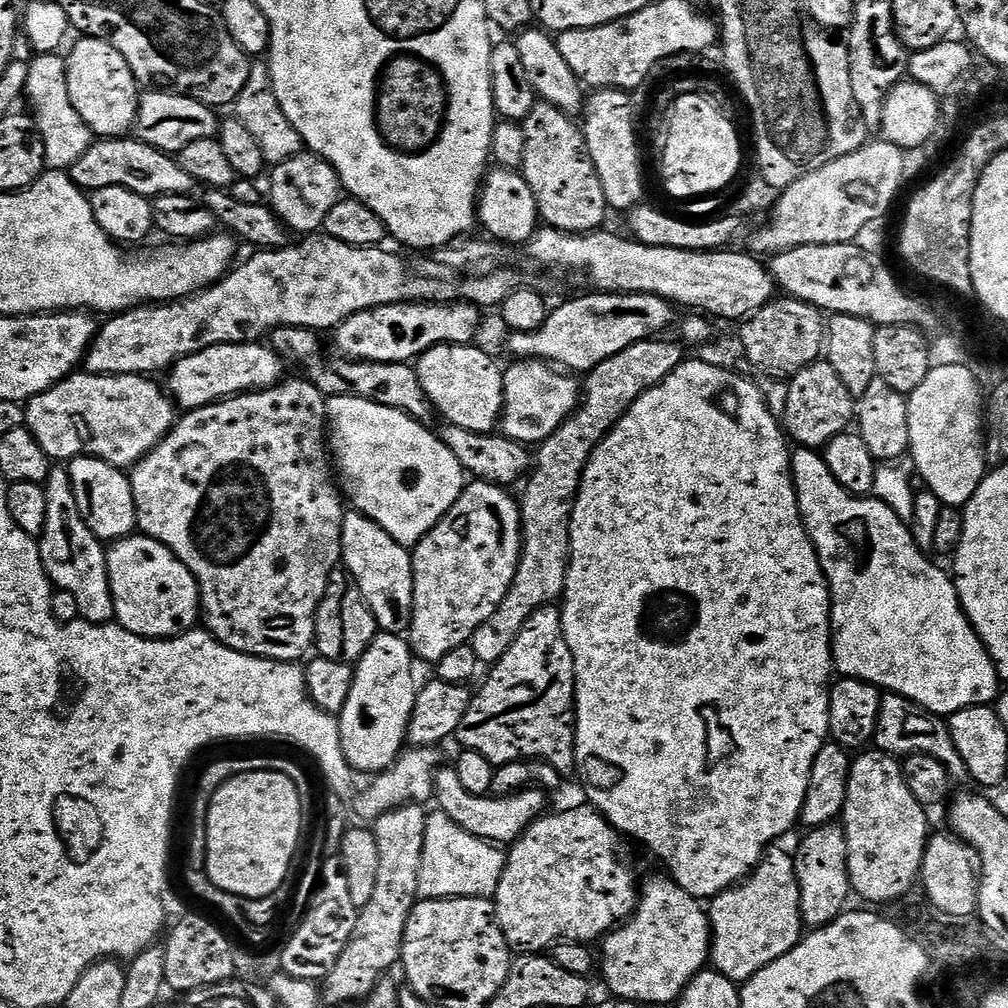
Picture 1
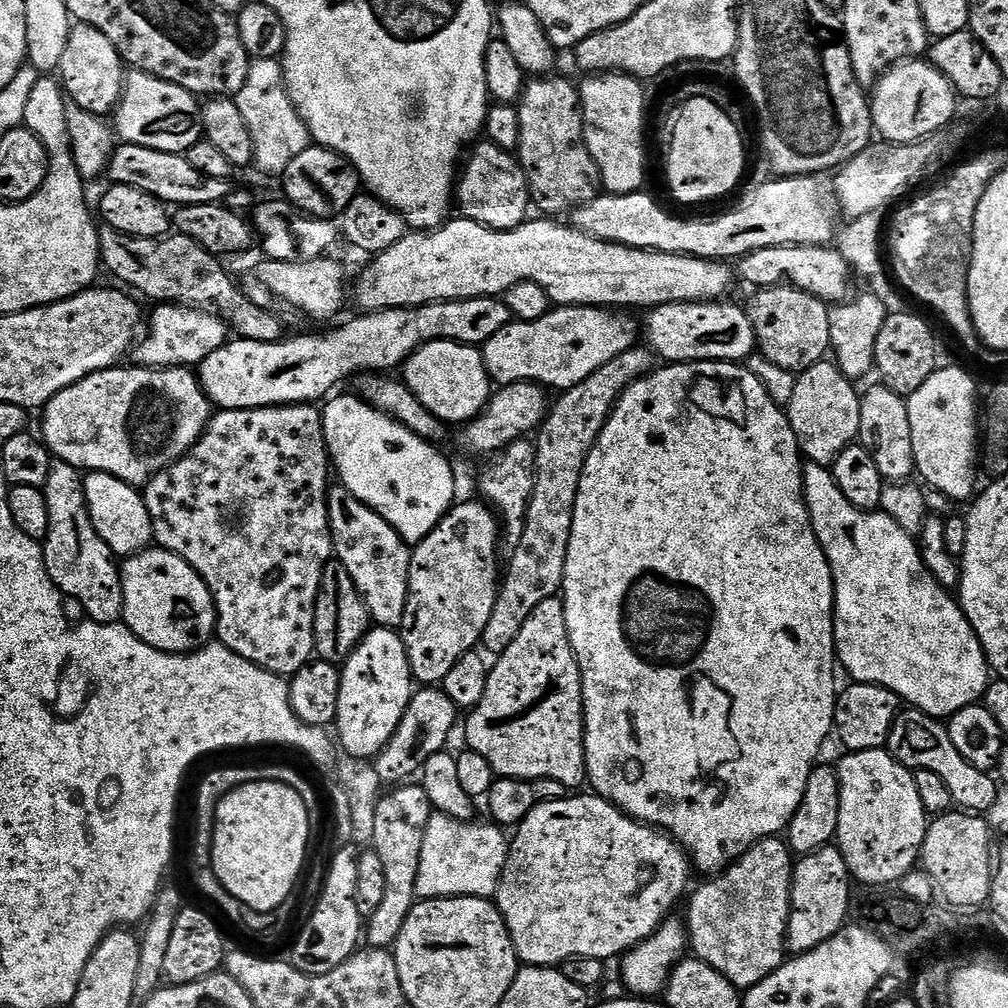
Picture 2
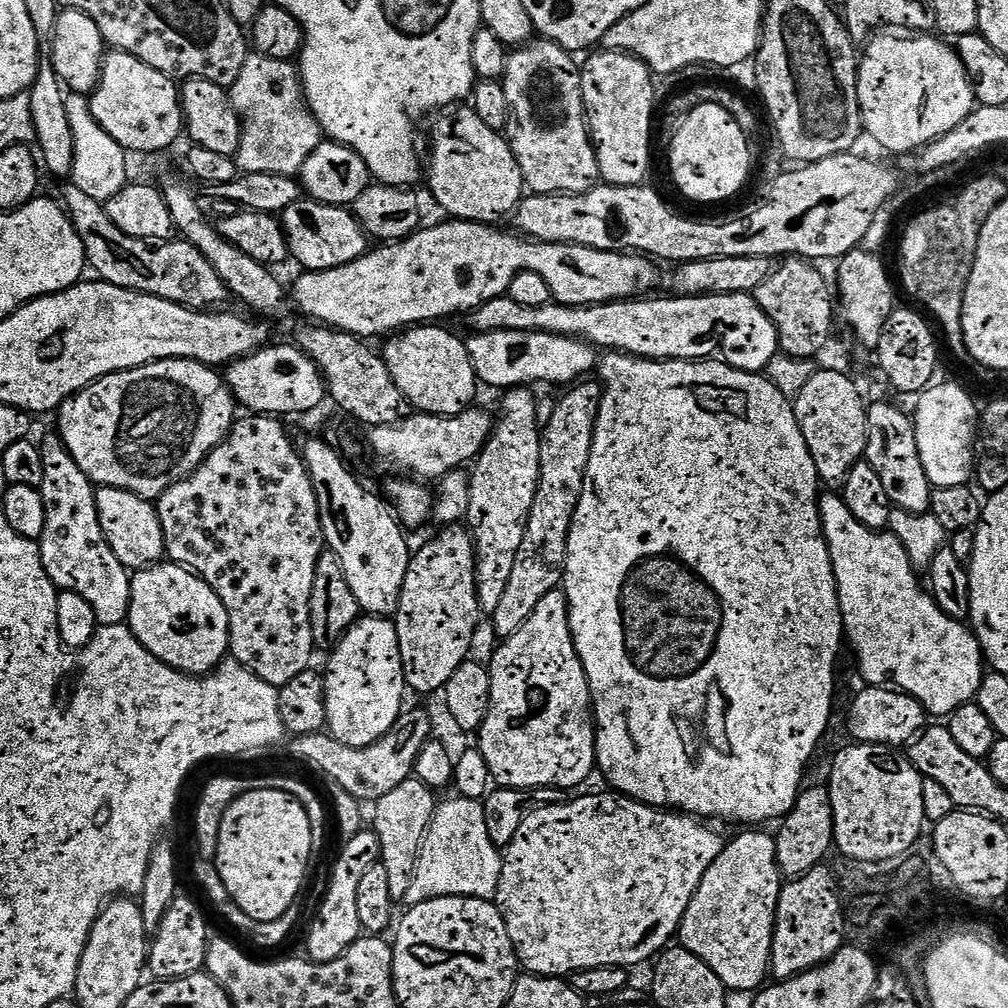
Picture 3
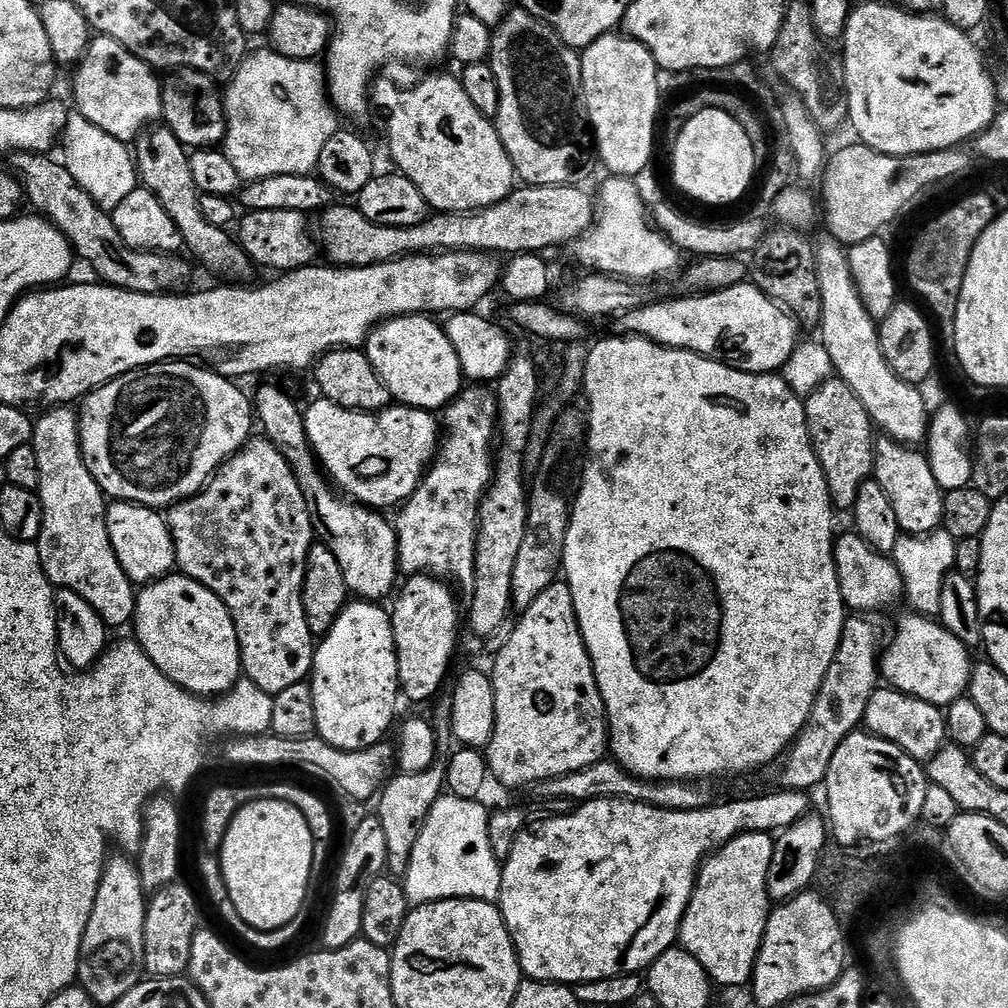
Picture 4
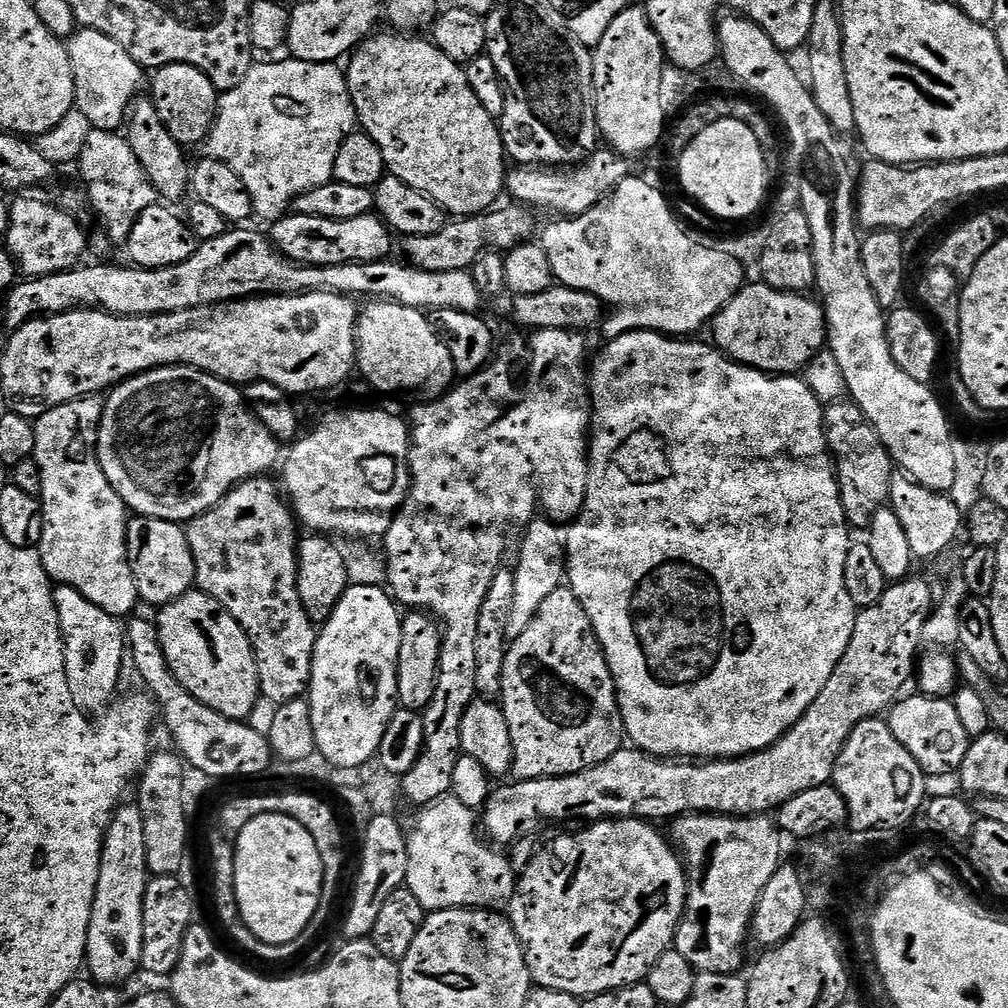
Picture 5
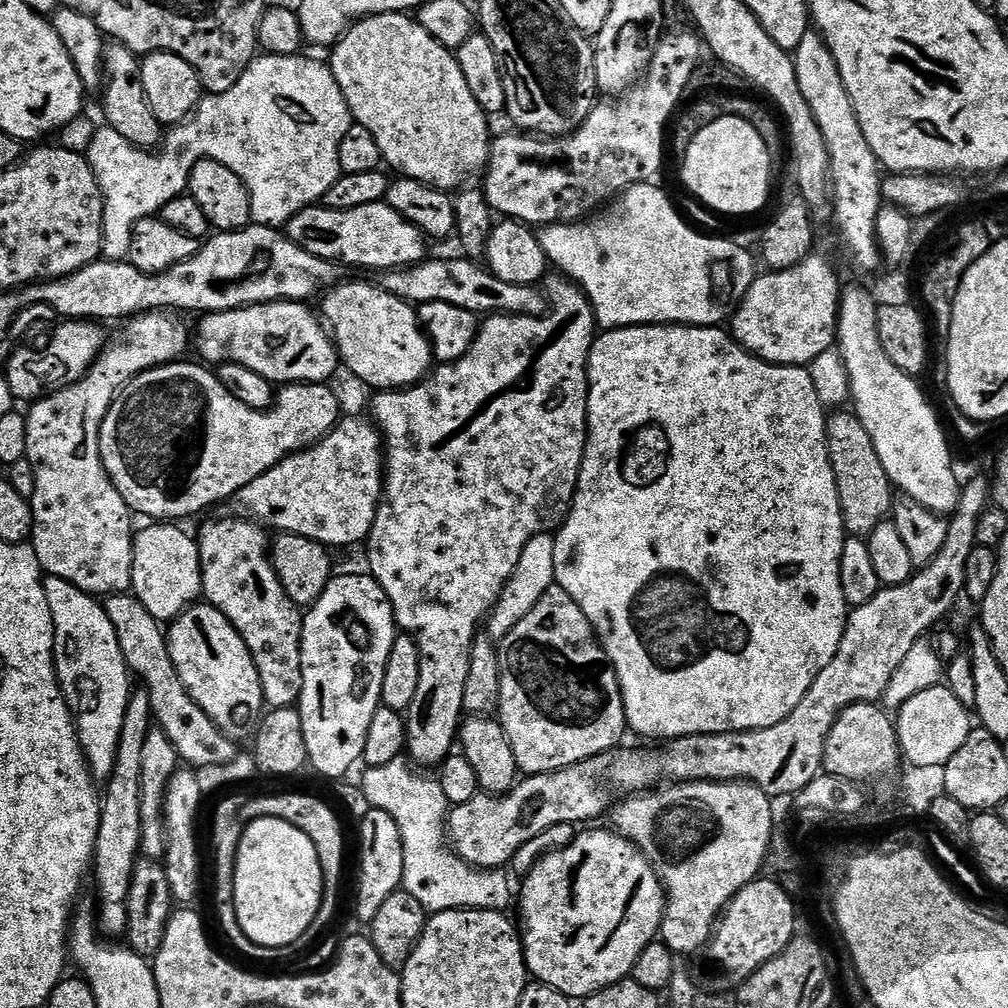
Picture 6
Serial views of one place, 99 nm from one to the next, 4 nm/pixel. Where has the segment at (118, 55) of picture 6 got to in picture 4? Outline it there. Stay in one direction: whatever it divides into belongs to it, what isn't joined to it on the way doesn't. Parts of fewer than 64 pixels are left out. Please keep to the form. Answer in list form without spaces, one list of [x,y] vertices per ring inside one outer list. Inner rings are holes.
[[[149,126],[134,141],[134,159],[139,183],[150,190],[150,194],[154,194],[158,202],[162,202],[162,210],[170,214],[174,226],[178,226],[178,234],[182,234],[187,255],[213,272],[220,279],[217,281],[227,282],[232,286],[251,285],[255,281],[252,279],[256,272],[258,273],[257,265],[252,263],[239,239],[228,228],[219,228],[208,222],[199,208],[201,193],[194,186],[189,149],[178,142],[178,138],[168,127]]]

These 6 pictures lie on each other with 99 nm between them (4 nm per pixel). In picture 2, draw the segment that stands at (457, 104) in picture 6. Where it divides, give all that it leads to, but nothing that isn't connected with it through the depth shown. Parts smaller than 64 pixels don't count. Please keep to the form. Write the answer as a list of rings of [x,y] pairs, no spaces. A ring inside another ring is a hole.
[[[487,142],[480,143],[467,153],[454,185],[454,200],[458,205],[458,212],[460,208],[459,215],[465,220],[473,220],[499,232],[516,228],[530,216],[526,174],[513,153]]]

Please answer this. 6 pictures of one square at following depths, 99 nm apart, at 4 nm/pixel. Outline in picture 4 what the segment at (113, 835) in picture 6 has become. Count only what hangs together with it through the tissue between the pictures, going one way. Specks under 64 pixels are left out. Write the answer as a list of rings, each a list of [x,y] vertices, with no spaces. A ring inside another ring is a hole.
[[[109,855],[98,886],[90,922],[80,947],[80,987],[94,998],[97,1006],[111,1006],[140,983],[144,971],[144,923],[148,900],[137,865],[127,855]]]

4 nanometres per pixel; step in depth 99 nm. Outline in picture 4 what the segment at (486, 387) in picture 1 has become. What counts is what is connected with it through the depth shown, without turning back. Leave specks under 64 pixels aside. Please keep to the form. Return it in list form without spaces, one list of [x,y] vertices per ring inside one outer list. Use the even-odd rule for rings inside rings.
[[[424,314],[394,316],[368,333],[367,358],[397,405],[443,410],[462,391],[466,377],[460,370],[458,354],[454,354],[454,346],[450,346],[443,327],[432,320],[435,319]]]

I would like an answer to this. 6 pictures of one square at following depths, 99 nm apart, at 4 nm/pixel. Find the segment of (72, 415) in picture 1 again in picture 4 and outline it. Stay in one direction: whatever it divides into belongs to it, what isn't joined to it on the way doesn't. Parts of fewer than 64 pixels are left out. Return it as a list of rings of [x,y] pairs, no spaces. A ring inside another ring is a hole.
[[[165,362],[136,368],[83,397],[84,409],[78,412],[80,449],[105,497],[167,510],[201,492],[217,470],[253,435],[254,404],[249,393],[247,396],[236,384],[239,383],[196,362]]]

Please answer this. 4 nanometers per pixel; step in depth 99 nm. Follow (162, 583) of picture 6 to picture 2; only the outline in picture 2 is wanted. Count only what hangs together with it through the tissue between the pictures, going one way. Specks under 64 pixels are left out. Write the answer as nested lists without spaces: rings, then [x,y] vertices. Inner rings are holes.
[[[89,472],[84,476],[84,493],[90,522],[94,522],[98,538],[102,538],[106,546],[110,546],[113,556],[134,556],[153,543],[150,510],[146,510],[146,502],[139,487],[122,482],[105,472]]]

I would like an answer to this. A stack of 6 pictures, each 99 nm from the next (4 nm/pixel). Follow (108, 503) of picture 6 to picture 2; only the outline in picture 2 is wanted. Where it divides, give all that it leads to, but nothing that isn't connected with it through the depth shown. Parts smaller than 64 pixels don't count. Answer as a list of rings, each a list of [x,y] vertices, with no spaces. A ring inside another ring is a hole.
[[[53,459],[50,478],[46,478],[42,491],[50,510],[50,530],[42,541],[44,565],[50,578],[67,599],[82,602],[85,617],[91,623],[121,623],[124,615],[121,565],[112,555],[110,546],[98,538],[94,522],[90,522],[81,469],[70,466],[65,460]]]

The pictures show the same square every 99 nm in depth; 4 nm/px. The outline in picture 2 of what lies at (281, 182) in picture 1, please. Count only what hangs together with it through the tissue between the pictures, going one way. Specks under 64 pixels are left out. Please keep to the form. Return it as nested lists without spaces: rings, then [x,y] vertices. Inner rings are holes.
[[[310,146],[302,150],[302,154],[298,154],[298,158],[290,162],[290,166],[286,166],[282,180],[284,180],[283,199],[294,205],[299,212],[323,220],[339,218],[346,210],[346,206],[350,206],[352,199],[362,192],[356,167],[342,154],[319,146]]]

